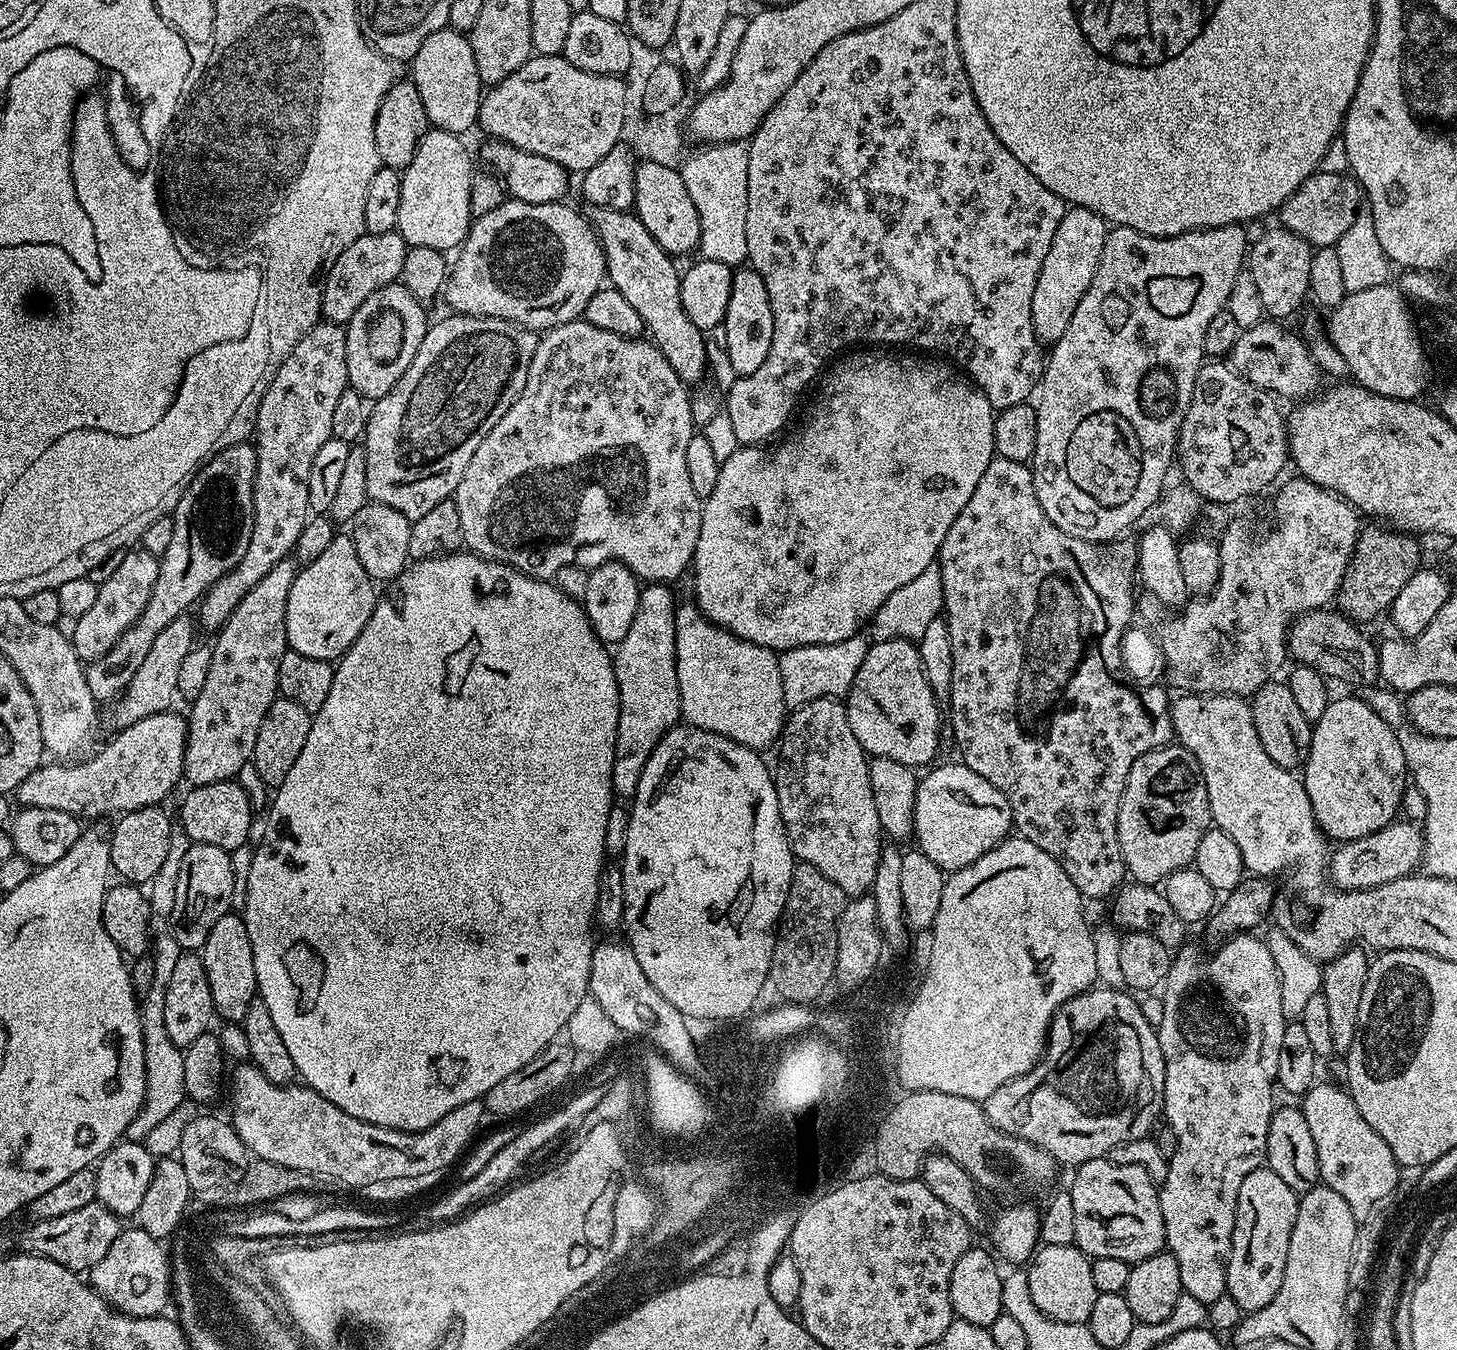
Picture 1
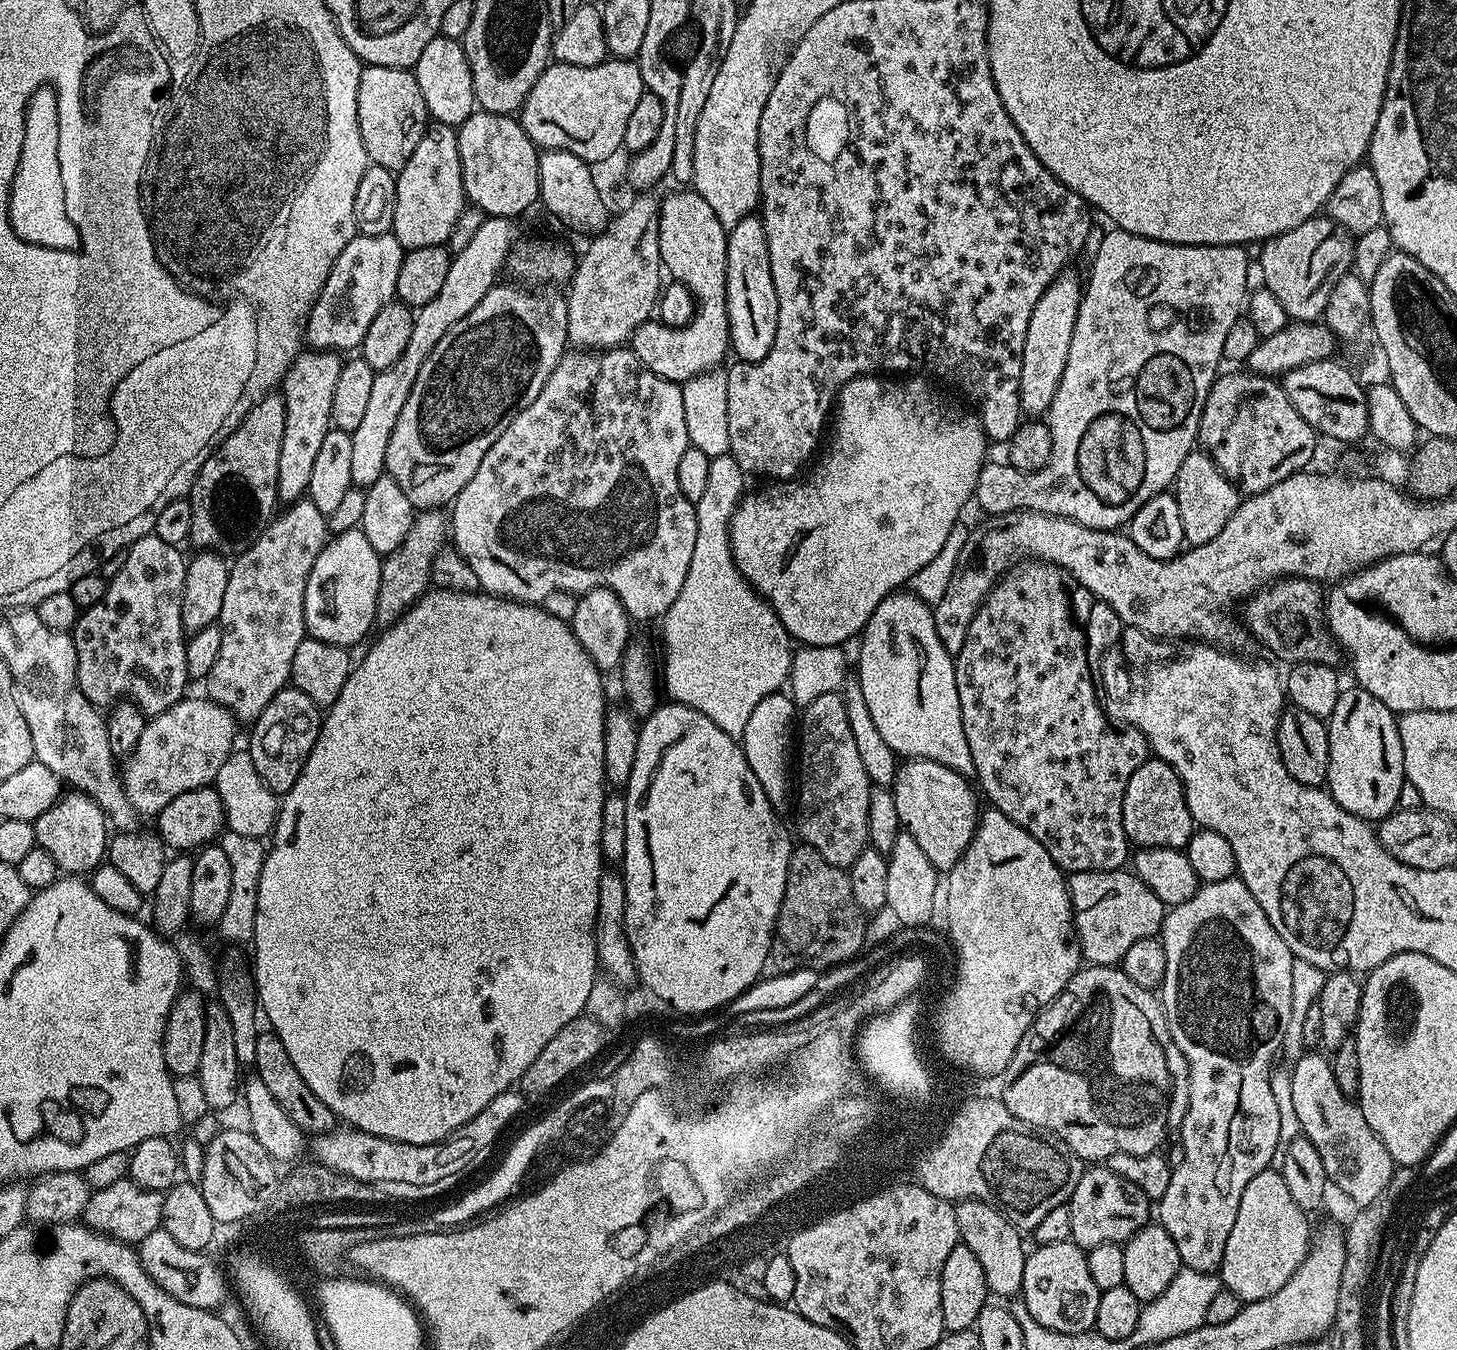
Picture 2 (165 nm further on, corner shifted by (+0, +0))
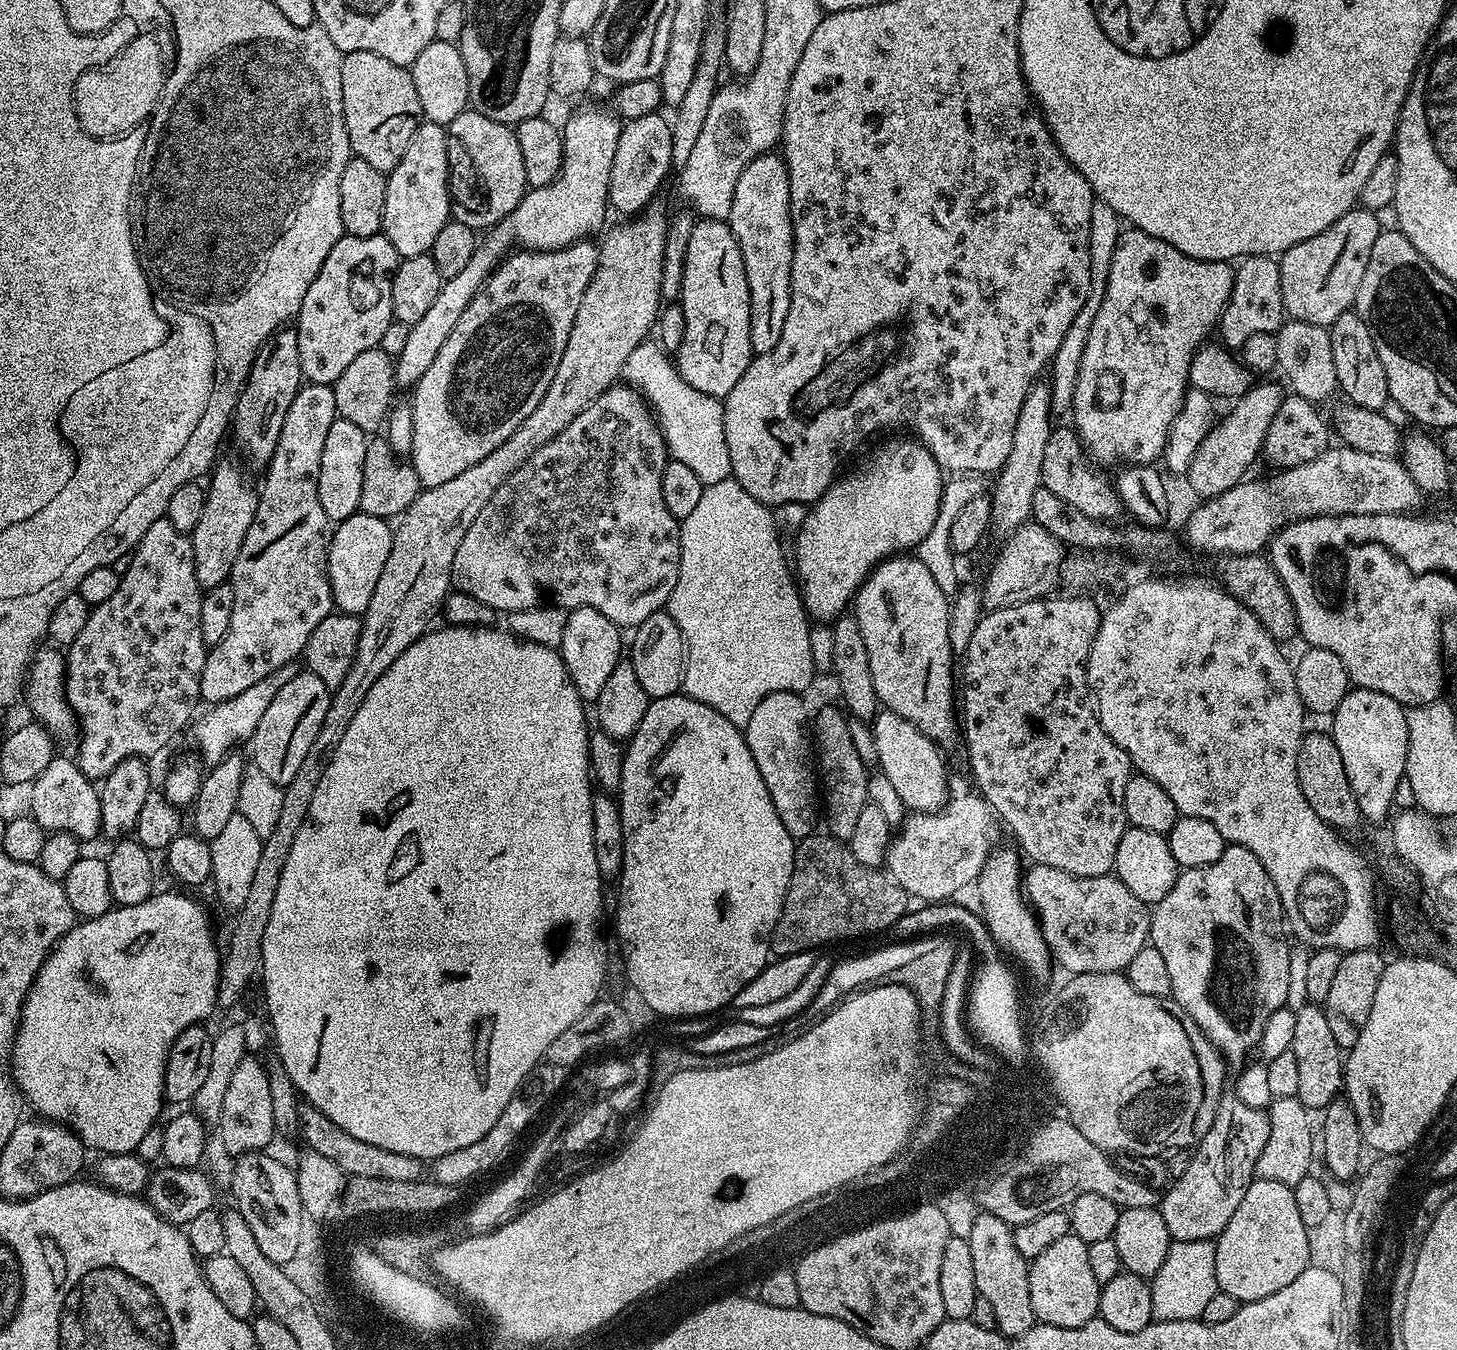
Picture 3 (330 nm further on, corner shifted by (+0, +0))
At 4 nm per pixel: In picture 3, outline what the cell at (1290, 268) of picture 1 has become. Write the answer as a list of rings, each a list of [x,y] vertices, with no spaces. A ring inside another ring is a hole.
[[[1351,208],[1346,214],[1342,214],[1342,218],[1338,218],[1338,222],[1314,234],[1314,238],[1298,240],[1294,246],[1290,246],[1290,250],[1279,253],[1282,302],[1285,313],[1291,319],[1328,328],[1341,314],[1355,305],[1358,286],[1362,286],[1362,274],[1366,274],[1366,262],[1370,262],[1370,250],[1374,250],[1374,242],[1378,242],[1378,234],[1382,231],[1382,224],[1376,216],[1379,215],[1370,208]]]

